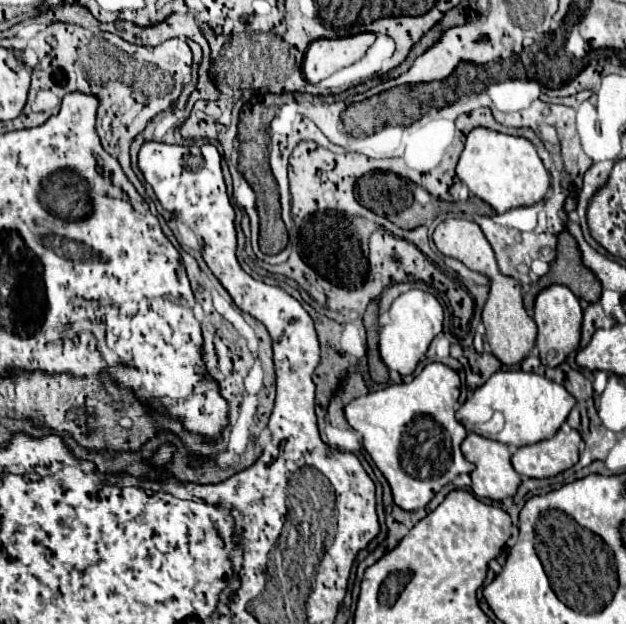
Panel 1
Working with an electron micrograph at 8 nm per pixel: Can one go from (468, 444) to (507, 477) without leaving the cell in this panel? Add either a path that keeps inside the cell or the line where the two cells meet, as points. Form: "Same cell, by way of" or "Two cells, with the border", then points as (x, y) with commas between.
Same cell, by way of (486, 458)

